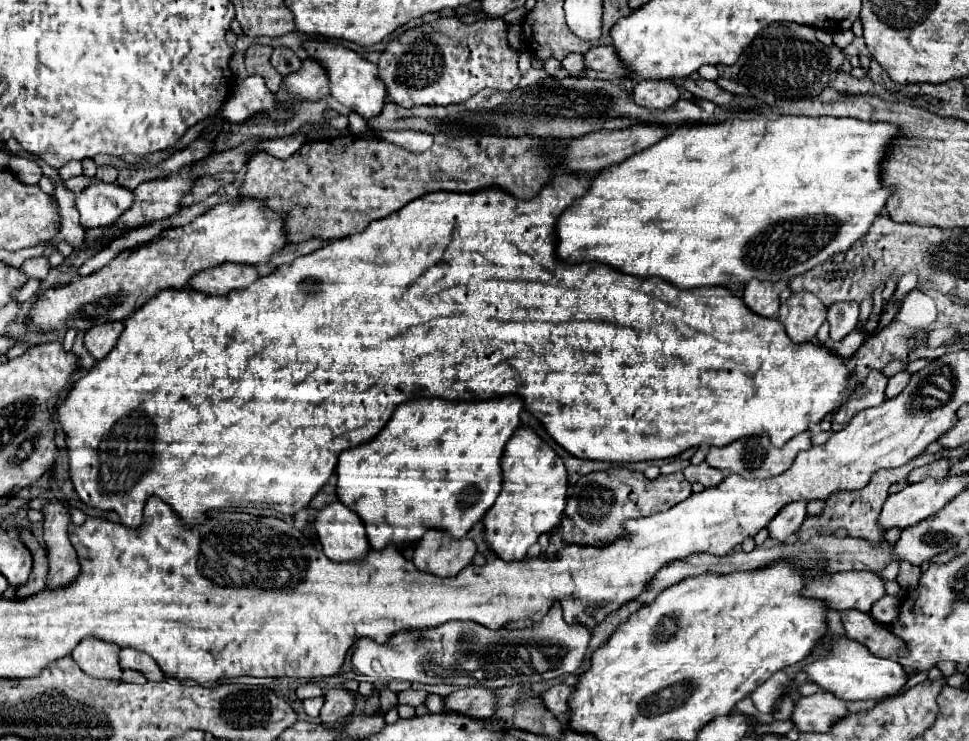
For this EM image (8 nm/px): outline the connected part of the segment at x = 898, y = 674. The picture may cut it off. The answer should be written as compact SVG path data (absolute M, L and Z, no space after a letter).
M833 638L829 654L821 656L823 648L817 646L813 650L813 654L817 656L815 662L803 666L803 670L807 672L809 680L823 686L827 692L835 694L841 700L885 700L885 698L893 698L897 694L901 694L901 690L905 688L909 676L905 672L905 668L889 658L879 658L873 656L865 646L861 646L859 642L851 642L849 638Z

